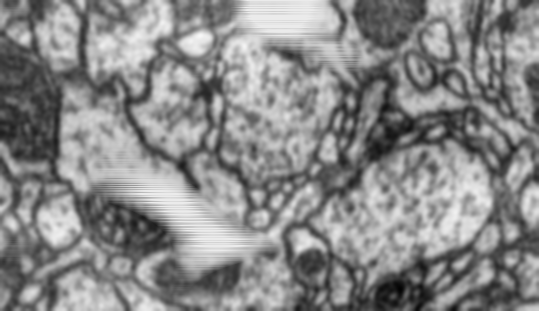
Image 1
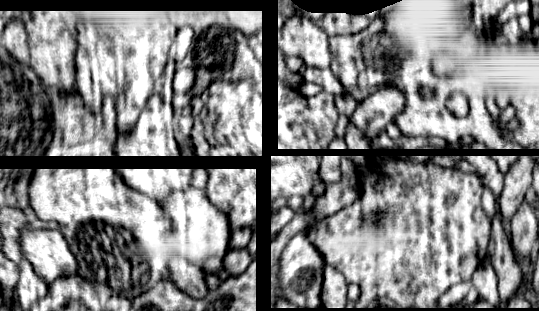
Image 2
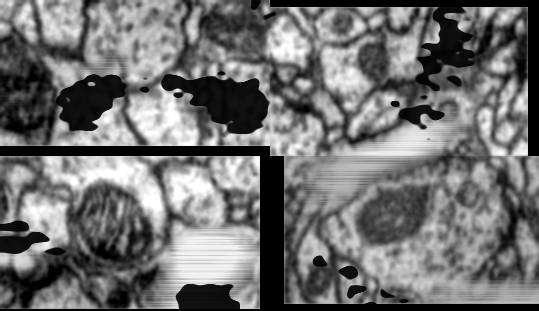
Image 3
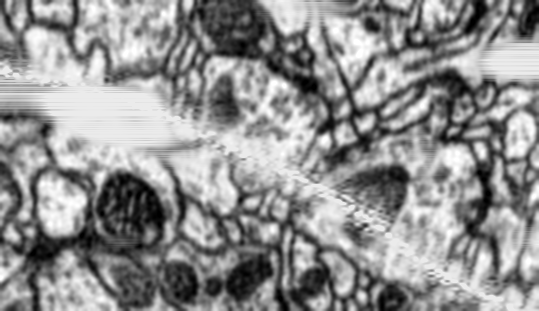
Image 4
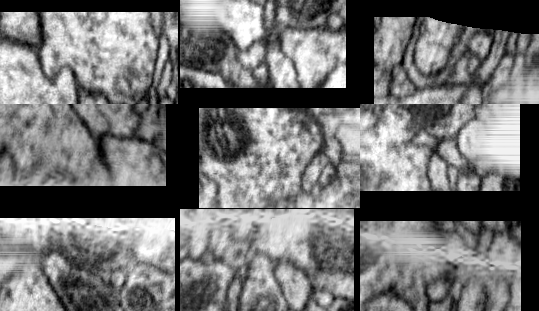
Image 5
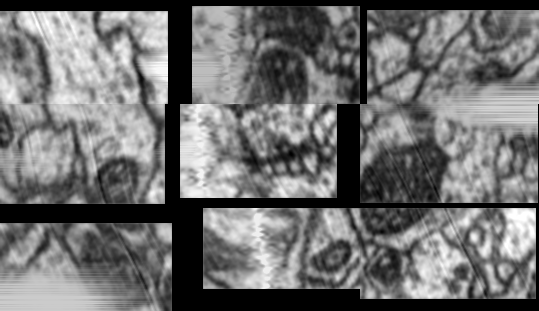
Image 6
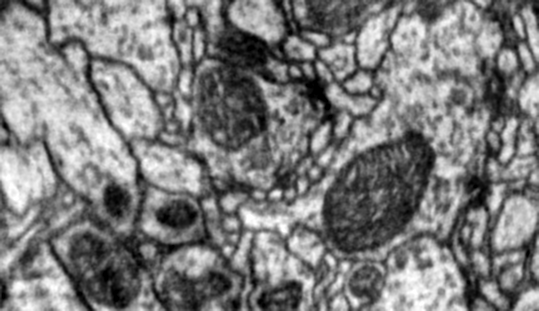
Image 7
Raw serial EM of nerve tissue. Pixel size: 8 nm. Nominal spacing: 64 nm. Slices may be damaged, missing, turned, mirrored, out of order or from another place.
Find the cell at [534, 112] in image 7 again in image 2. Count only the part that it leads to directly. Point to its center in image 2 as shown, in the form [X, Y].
[519, 180]

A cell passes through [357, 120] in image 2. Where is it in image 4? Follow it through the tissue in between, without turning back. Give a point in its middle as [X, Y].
[462, 56]

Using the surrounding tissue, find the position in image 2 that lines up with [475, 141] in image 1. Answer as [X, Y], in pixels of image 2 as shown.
[468, 169]

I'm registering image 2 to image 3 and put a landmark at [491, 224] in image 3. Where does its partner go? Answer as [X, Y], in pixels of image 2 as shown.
[469, 236]

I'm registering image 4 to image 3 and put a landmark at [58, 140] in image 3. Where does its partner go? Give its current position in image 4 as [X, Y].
[68, 141]

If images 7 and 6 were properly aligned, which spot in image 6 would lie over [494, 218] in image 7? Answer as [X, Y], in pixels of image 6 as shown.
[499, 228]

